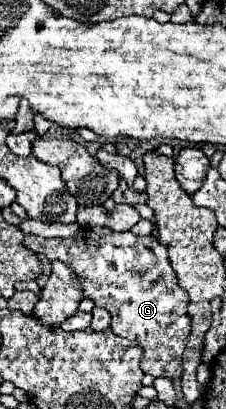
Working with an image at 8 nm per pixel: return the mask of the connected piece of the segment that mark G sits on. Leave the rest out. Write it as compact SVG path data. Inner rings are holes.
M82 230L70 238L26 234L24 244L36 254L64 262L80 276L84 296L112 314L112 332L142 346L144 358L140 368L144 374L166 376L172 380L182 376L182 352L190 334L190 318L186 312L190 298L178 286L164 244L154 236L136 236L132 232L98 236L92 230Z

